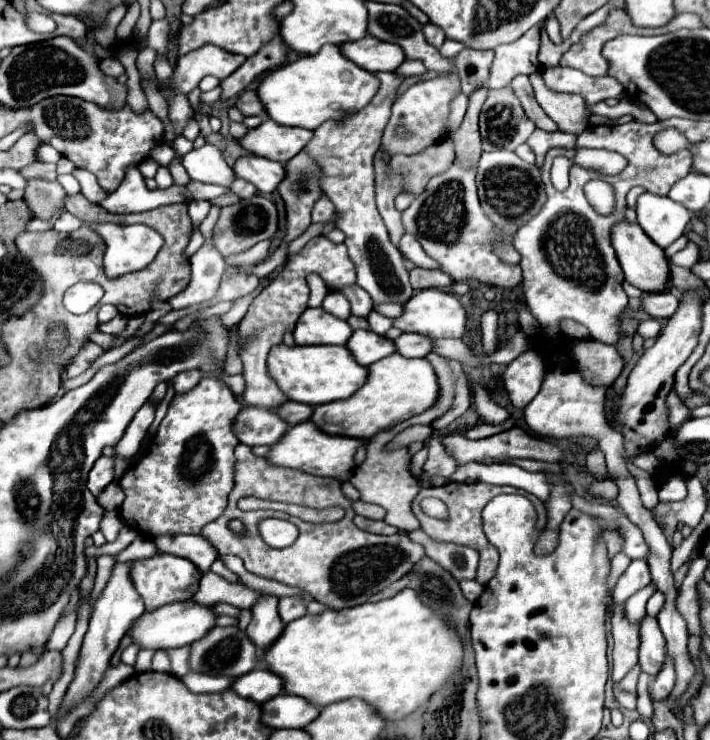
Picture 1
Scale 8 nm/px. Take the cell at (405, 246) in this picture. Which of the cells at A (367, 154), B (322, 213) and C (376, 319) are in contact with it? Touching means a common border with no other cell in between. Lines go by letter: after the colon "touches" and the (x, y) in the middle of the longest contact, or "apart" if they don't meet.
A: touches (400, 253)
B: apart
C: apart

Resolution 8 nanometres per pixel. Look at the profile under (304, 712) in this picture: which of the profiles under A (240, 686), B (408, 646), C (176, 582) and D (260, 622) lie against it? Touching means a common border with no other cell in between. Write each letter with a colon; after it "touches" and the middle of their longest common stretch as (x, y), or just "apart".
A: touches (270, 698)
B: touches (303, 698)
C: apart
D: apart

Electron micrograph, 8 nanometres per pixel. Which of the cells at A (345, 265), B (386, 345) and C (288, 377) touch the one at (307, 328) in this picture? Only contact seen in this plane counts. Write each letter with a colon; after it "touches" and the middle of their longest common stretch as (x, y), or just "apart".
A: touches (298, 319)
B: touches (349, 337)
C: touches (319, 344)

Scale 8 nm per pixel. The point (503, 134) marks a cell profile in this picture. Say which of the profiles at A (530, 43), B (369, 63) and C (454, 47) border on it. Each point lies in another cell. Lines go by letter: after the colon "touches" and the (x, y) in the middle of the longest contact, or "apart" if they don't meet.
A: touches (499, 87)
B: apart
C: apart

